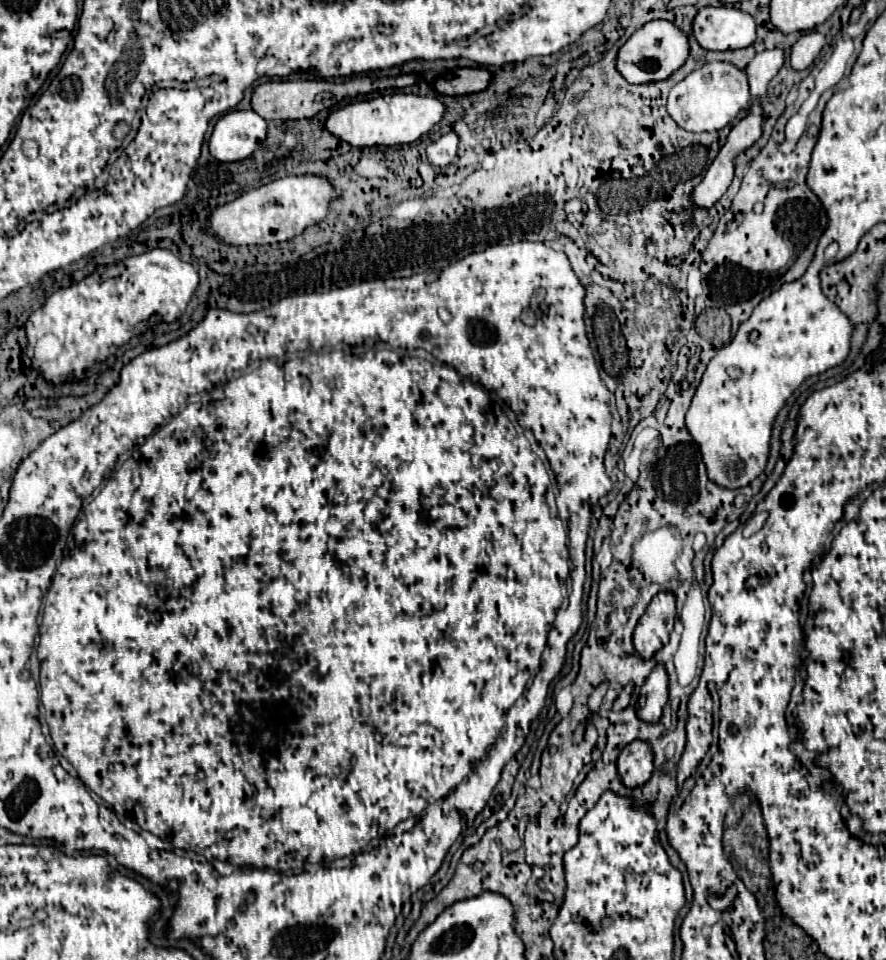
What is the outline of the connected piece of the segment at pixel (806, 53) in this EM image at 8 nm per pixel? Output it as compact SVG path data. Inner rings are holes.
M809 32L801 36L791 48L791 66L795 70L805 70L807 66L811 66L813 60L819 56L823 44L825 44L825 36L819 32Z

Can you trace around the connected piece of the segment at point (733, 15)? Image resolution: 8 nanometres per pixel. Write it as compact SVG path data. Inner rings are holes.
M707 6L693 20L693 36L705 50L747 48L755 42L755 20L735 6Z

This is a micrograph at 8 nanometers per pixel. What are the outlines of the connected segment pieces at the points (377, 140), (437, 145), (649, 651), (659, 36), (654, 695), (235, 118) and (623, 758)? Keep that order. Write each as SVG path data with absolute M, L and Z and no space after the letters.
M387 94L371 100L353 102L333 110L325 120L325 130L339 140L365 148L365 146L399 146L415 142L419 136L429 132L443 116L445 106L435 96L415 96L415 94Z
M453 130L443 134L437 142L429 144L427 146L427 156L429 156L431 164L447 166L453 160L453 156L457 154L457 144L459 144L459 138L457 138L457 134Z
M659 592L645 614L639 618L639 624L633 634L633 644L643 660L649 660L669 642L669 634L675 622L675 596L671 592Z
M667 20L647 22L641 30L637 30L617 54L617 70L631 84L647 84L669 78L675 70L679 70L689 54L687 34L683 34L675 24Z
M657 666L641 688L637 700L639 720L647 720L649 724L655 724L655 720L661 720L665 704L667 704L667 672L661 666Z
M231 110L223 114L209 138L209 150L219 162L249 158L265 140L267 122L253 110Z
M641 740L627 744L617 758L617 772L623 784L627 784L627 788L637 788L647 784L653 772L651 748Z

